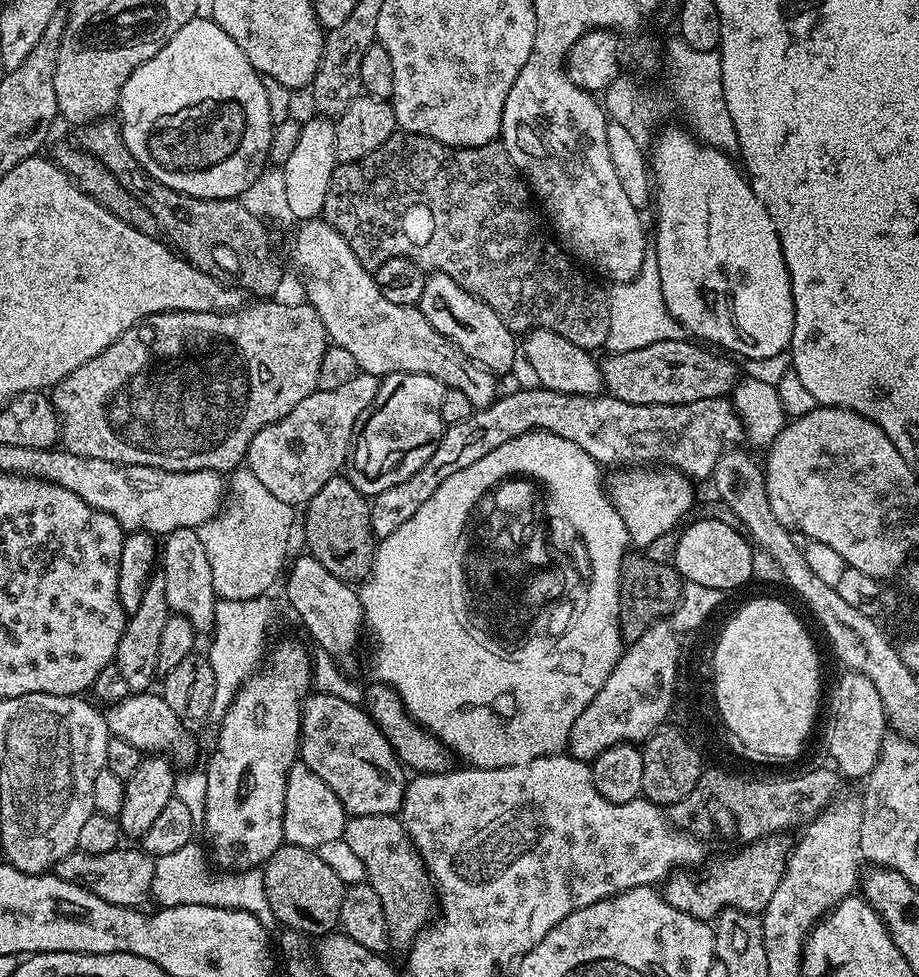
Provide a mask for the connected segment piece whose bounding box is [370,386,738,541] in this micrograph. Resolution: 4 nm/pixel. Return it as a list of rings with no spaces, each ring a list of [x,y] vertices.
[[[539,386],[524,388],[521,392],[510,393],[509,396],[501,395],[488,408],[473,411],[472,416],[466,418],[466,422],[447,425],[444,429],[444,437],[438,442],[438,450],[434,450],[434,454],[430,454],[430,458],[422,467],[418,470],[414,470],[414,474],[410,474],[410,478],[406,478],[406,482],[398,482],[398,486],[390,486],[390,490],[382,490],[382,494],[371,497],[372,513],[370,514],[370,522],[372,523],[372,535],[377,541],[381,541],[386,539],[390,534],[394,534],[394,530],[398,530],[398,526],[402,526],[402,522],[407,522],[409,518],[414,518],[415,512],[429,500],[430,494],[434,494],[434,490],[438,490],[438,486],[442,486],[442,482],[446,482],[446,478],[450,478],[450,474],[458,474],[458,470],[477,467],[480,461],[486,458],[486,454],[490,454],[490,450],[498,450],[498,446],[503,446],[505,442],[510,442],[514,438],[518,438],[522,434],[533,430],[558,434],[558,438],[566,438],[566,442],[574,442],[574,446],[582,446],[582,450],[586,450],[586,454],[590,454],[590,458],[601,466],[607,466],[607,464],[616,464],[612,466],[648,466],[655,462],[657,465],[667,466],[676,469],[677,472],[683,472],[685,476],[691,478],[693,481],[699,482],[699,480],[707,481],[709,477],[711,477],[721,452],[725,451],[726,448],[726,444],[724,444],[724,431],[726,431],[727,428],[737,427],[737,424],[737,417],[730,407],[729,401],[724,398],[718,400],[703,400],[702,402],[690,402],[689,404],[627,404],[607,394],[575,396],[574,394],[562,394],[561,392],[555,392],[549,388],[541,388]]]

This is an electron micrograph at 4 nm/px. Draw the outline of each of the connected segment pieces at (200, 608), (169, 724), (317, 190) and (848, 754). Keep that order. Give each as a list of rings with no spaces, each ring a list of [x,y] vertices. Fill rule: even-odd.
[[[179,528],[167,533],[162,540],[162,575],[166,582],[166,603],[175,615],[186,618],[197,633],[212,631],[217,595],[210,572],[209,559],[195,528]]]
[[[155,691],[130,694],[122,702],[107,705],[106,719],[108,731],[112,736],[122,738],[122,742],[130,742],[142,754],[167,754],[177,765],[188,766],[196,756],[196,744],[187,732],[185,721],[176,717],[174,710],[166,706],[163,695]]]
[[[328,118],[305,119],[294,152],[282,166],[285,174],[287,205],[297,221],[315,220],[323,213],[326,190],[337,166],[336,125]]]
[[[851,670],[843,674],[845,676],[833,686],[832,693],[826,696],[828,725],[824,728],[824,740],[828,743],[828,756],[833,760],[831,763],[835,771],[841,777],[849,776],[860,782],[870,774],[870,770],[874,770],[874,762],[878,760],[889,723],[884,714],[882,698],[878,690],[874,690],[874,682]]]

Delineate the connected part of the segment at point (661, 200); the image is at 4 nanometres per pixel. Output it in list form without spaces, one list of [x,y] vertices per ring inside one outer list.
[[[684,126],[666,129],[657,138],[656,145],[654,144],[655,140],[651,145],[651,148],[653,147],[652,152],[650,148],[650,180],[655,188],[654,208],[656,204],[657,220],[654,255],[662,282],[662,296],[670,314],[683,326],[689,337],[695,338],[705,345],[715,346],[725,353],[735,354],[737,357],[745,356],[748,360],[772,360],[779,352],[787,353],[792,343],[794,314],[796,313],[794,298],[792,297],[792,276],[788,273],[780,239],[774,230],[774,222],[770,218],[770,214],[766,214],[766,206],[762,206],[762,202],[754,194],[752,185],[747,175],[742,171],[741,165],[729,153],[722,152],[719,148],[711,148],[708,144],[697,140],[691,131]]]

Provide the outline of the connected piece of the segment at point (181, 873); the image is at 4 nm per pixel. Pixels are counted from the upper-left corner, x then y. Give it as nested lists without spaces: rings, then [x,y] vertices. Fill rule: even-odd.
[[[192,841],[173,853],[155,857],[155,872],[151,882],[153,901],[163,908],[173,908],[178,905],[214,905],[216,908],[241,909],[259,918],[264,928],[269,930],[277,927],[273,911],[265,900],[265,880],[261,867],[226,872],[212,876],[208,870],[210,862],[207,851]]]

